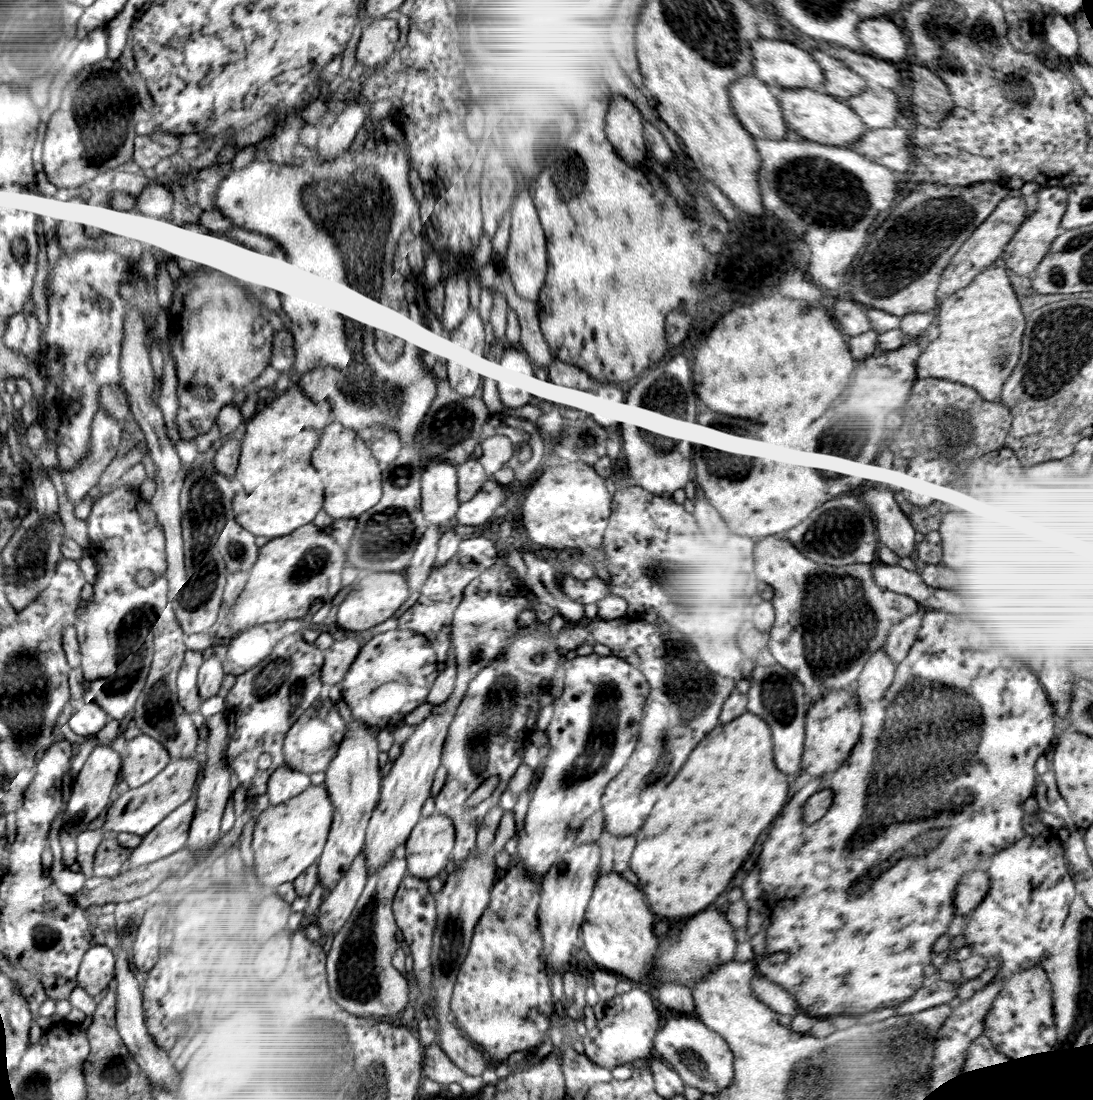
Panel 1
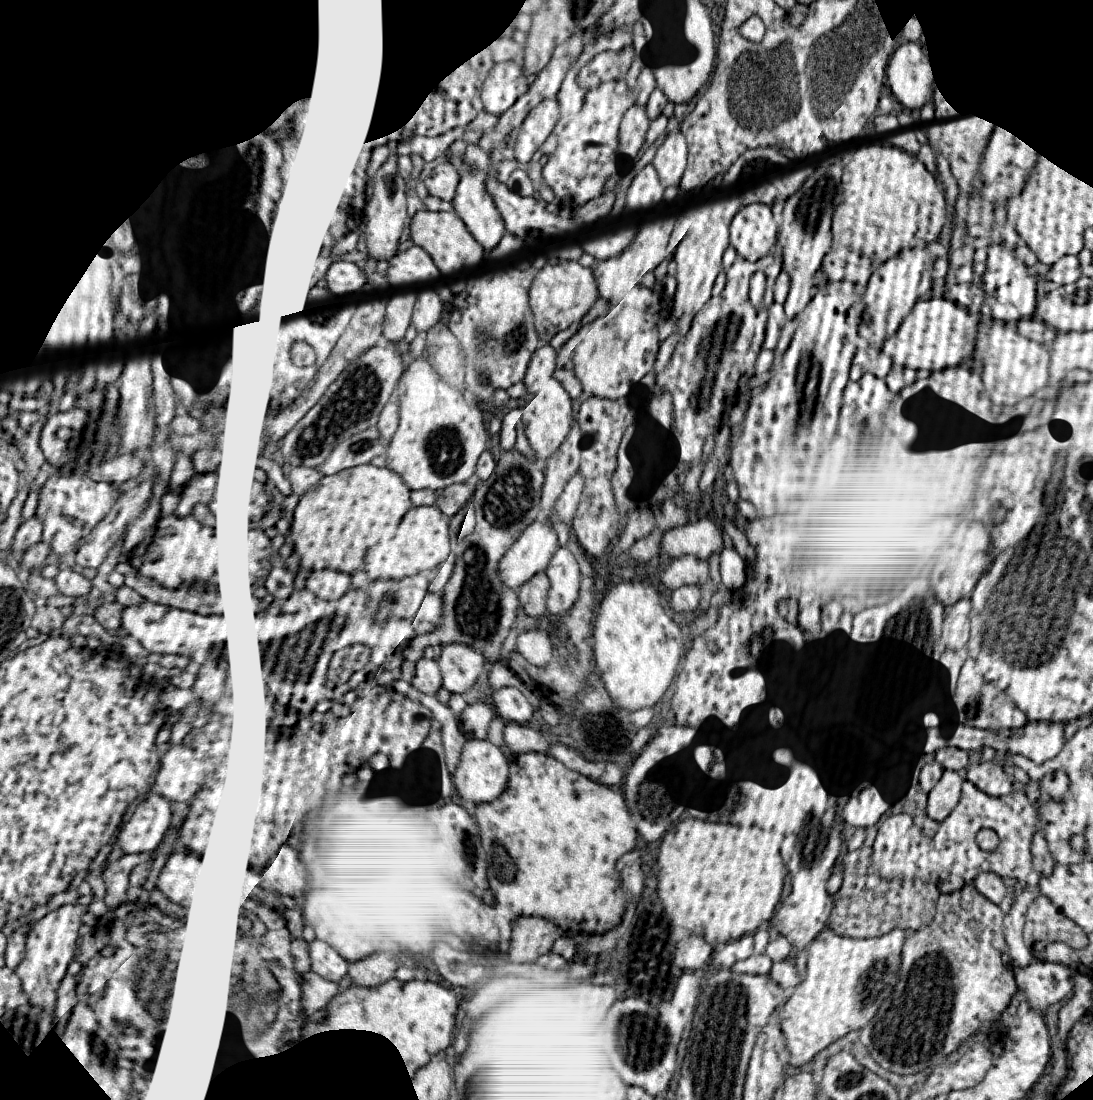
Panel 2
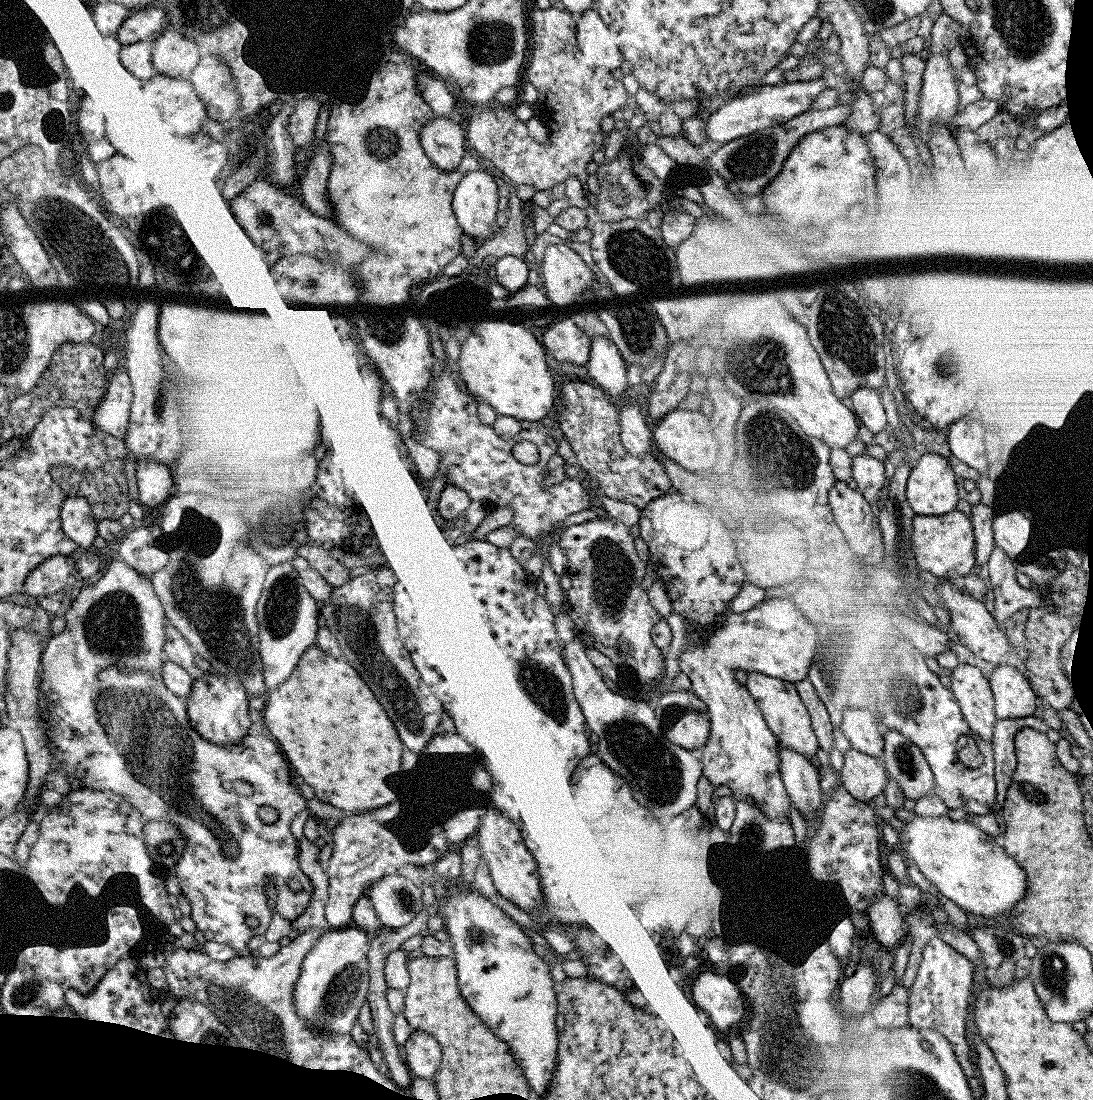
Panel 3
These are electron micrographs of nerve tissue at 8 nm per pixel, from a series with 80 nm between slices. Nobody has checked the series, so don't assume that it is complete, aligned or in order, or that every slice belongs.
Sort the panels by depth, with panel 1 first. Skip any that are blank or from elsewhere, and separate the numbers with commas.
1, 2, 3

